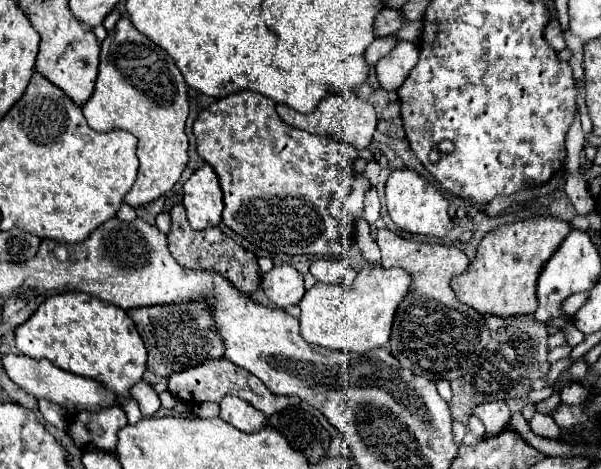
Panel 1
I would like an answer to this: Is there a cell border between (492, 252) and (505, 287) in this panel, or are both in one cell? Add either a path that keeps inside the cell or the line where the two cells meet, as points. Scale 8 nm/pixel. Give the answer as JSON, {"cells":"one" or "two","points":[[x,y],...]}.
{"cells":"one","points":[[509,278]]}

